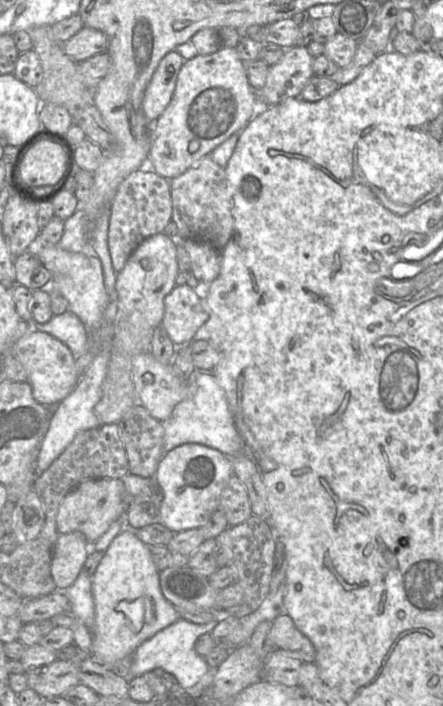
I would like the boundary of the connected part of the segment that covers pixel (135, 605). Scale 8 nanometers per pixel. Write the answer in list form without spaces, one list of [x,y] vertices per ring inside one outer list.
[[[128,527],[113,539],[104,552],[92,576],[95,604],[92,656],[100,664],[117,667],[144,641],[180,619],[179,610],[162,593],[159,572],[150,547]]]

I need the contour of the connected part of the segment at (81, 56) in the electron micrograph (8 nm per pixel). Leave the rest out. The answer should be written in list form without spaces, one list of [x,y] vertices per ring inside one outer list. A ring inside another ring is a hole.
[[[85,26],[63,44],[64,52],[77,63],[106,52],[107,48],[108,38],[106,34]]]

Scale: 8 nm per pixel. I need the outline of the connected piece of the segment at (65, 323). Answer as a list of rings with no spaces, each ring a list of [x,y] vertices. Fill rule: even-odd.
[[[72,312],[54,315],[45,324],[31,323],[31,329],[47,333],[64,343],[75,358],[87,351],[88,335],[83,323]]]

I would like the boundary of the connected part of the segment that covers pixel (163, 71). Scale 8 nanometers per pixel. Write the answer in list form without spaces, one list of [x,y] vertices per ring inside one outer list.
[[[172,50],[159,62],[142,102],[144,115],[149,122],[154,123],[170,103],[184,61],[176,50]]]

